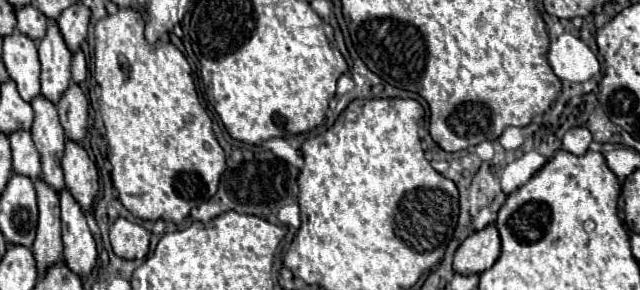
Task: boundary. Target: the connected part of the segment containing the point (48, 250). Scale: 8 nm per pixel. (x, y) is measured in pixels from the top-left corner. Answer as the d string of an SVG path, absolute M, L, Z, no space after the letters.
M36 178L34 188L38 194L38 230L32 246L38 274L44 274L46 268L62 258L62 236L60 236L60 200L58 192L44 180Z

